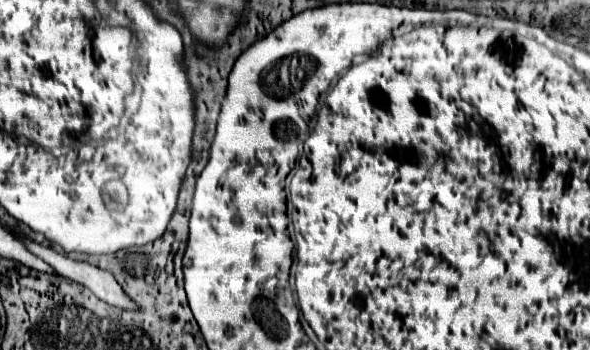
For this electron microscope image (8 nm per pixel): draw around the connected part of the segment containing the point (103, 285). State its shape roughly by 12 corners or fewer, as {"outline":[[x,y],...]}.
{"outline":[[25,235],[19,241],[57,275],[89,287],[99,299],[135,309],[109,271],[73,261]]}

